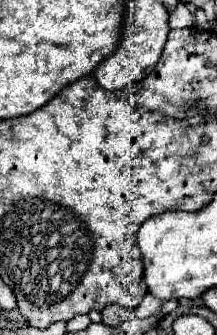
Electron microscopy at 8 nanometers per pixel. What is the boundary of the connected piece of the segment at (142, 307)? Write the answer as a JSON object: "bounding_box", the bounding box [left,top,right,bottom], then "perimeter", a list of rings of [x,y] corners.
{"bounding_box":[133,294,161,318],"perimeter":[[[147,294],[145,298],[143,298],[143,302],[139,304],[139,308],[133,312],[137,318],[149,318],[151,314],[155,314],[155,312],[159,312],[161,310],[161,300],[157,300],[155,296],[151,296],[151,294]]]}

